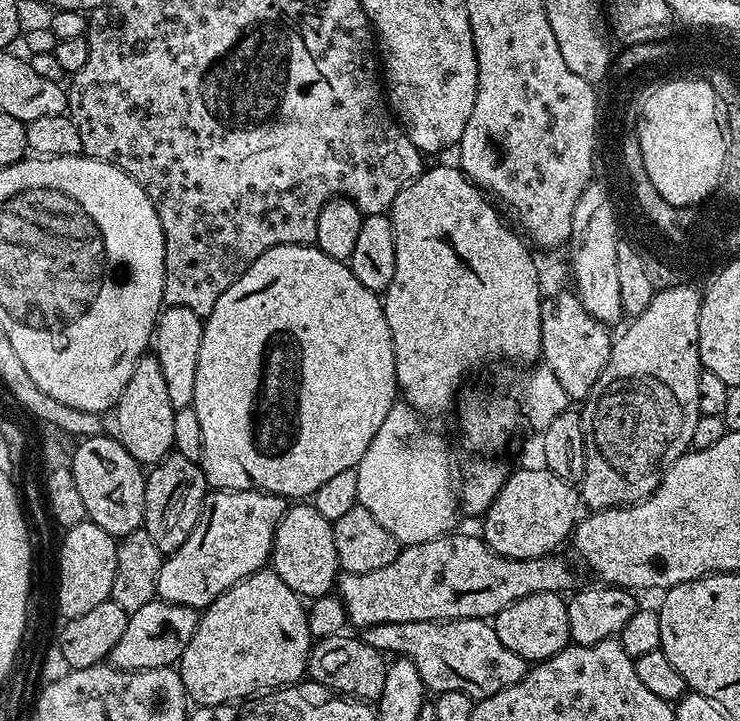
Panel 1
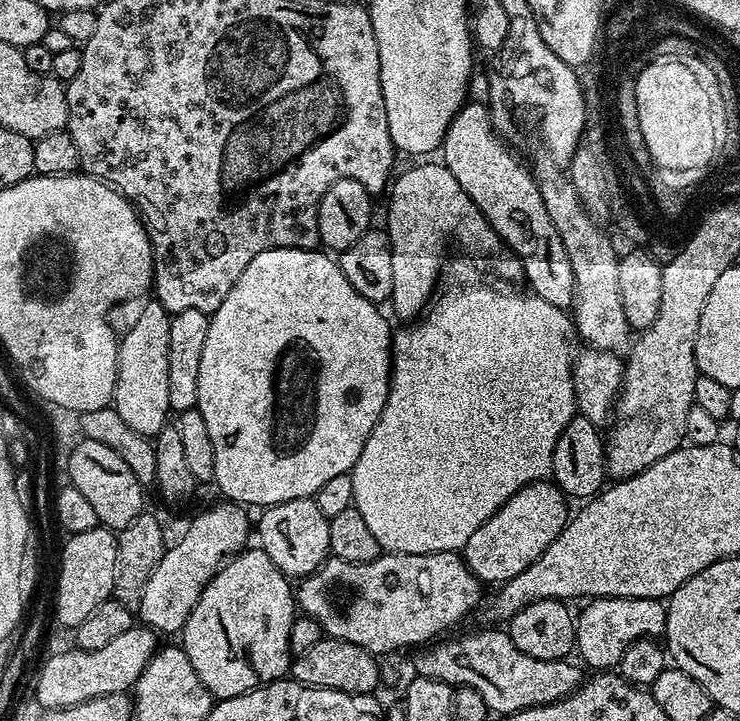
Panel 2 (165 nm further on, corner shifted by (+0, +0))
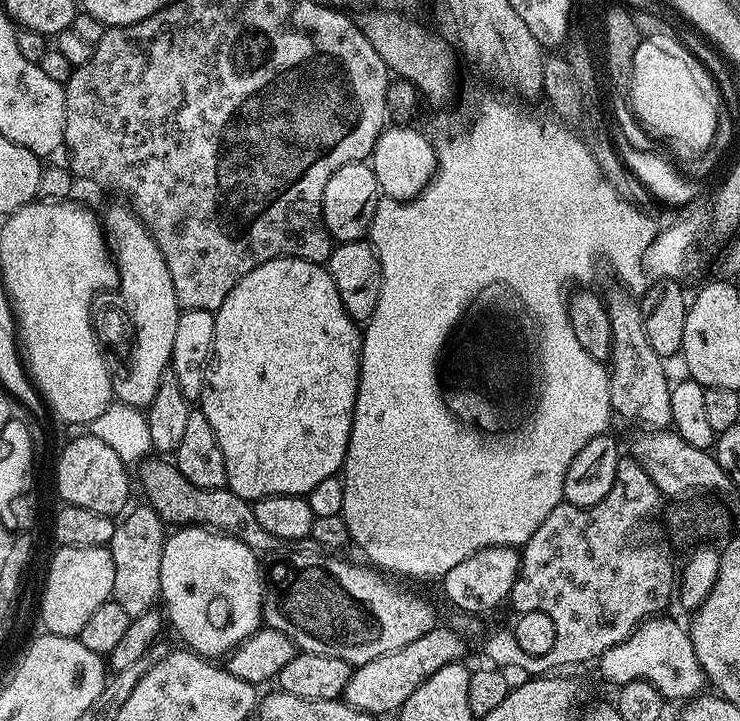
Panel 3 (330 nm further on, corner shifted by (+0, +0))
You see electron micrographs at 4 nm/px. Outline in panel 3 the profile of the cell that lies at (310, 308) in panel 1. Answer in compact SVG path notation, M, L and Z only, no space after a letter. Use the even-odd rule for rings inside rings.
M283 256L277 260L266 262L230 290L226 302L217 308L215 313L214 342L212 358L208 366L206 383L198 401L199 411L206 414L210 426L214 426L214 438L218 438L218 446L222 446L222 458L226 458L226 487L238 498L255 502L267 496L303 496L307 497L318 482L337 475L344 467L346 450L350 442L354 402L358 394L360 381L360 342L362 328L355 320L351 320L342 306L342 298L338 294L338 286L334 286L334 278L328 273L323 263L315 264L309 260L299 260L297 256Z

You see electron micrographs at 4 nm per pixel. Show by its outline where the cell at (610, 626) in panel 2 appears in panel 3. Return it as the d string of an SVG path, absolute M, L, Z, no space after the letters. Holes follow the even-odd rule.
M667 615L653 616L639 624L618 646L610 646L598 657L600 672L614 686L621 686L635 680L645 680L659 690L665 701L687 702L693 696L705 691L704 672L694 654L688 628L676 620L667 620Z

